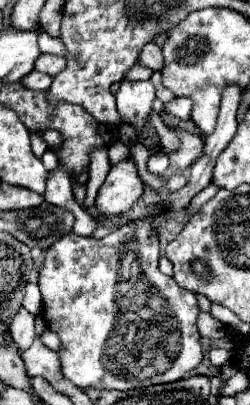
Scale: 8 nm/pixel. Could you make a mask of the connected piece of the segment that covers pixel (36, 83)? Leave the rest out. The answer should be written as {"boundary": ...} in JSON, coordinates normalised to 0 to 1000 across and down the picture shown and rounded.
{"boundary":[[[128,173],[112,188],[96,188],[96,198],[80,198],[96,207],[96,217],[120,217],[120,222],[192,222],[200,207],[208,207],[208,193],[192,183],[168,183],[168,178],[144,178]]]}

